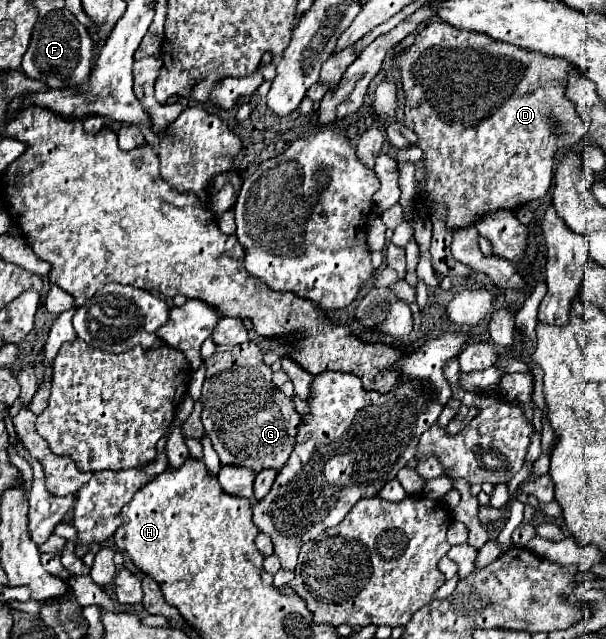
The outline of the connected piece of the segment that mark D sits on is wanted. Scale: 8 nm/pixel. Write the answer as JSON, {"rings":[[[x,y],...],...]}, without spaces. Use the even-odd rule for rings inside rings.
{"rings":[[[430,22],[422,30],[418,30],[414,44],[408,50],[402,50],[398,56],[398,68],[402,70],[402,86],[406,92],[406,126],[418,134],[418,146],[424,150],[424,160],[416,162],[416,180],[426,178],[426,188],[422,194],[416,194],[416,210],[430,212],[438,202],[448,204],[448,220],[450,228],[464,228],[478,222],[488,210],[516,210],[524,204],[542,198],[552,182],[552,166],[558,152],[566,148],[574,148],[588,132],[588,124],[576,118],[574,104],[566,98],[566,78],[572,68],[570,60],[562,60],[560,56],[542,56],[542,52],[530,52],[528,48],[518,48],[514,44],[490,40],[490,36],[482,36],[476,32],[458,32],[450,28],[446,22]]]}

